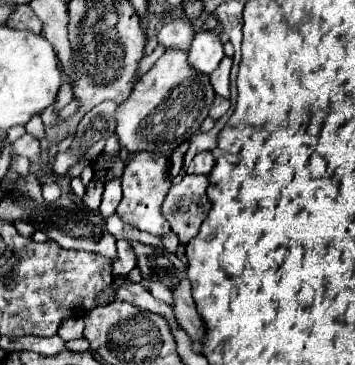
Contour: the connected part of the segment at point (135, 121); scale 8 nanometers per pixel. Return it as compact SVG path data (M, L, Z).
M166 49L154 67L136 83L136 89L116 113L116 133L120 137L120 145L124 145L130 153L156 151L170 155L180 143L190 141L190 137L200 129L202 121L208 117L214 97L216 93L210 85L210 77L188 65L188 53L180 49Z

